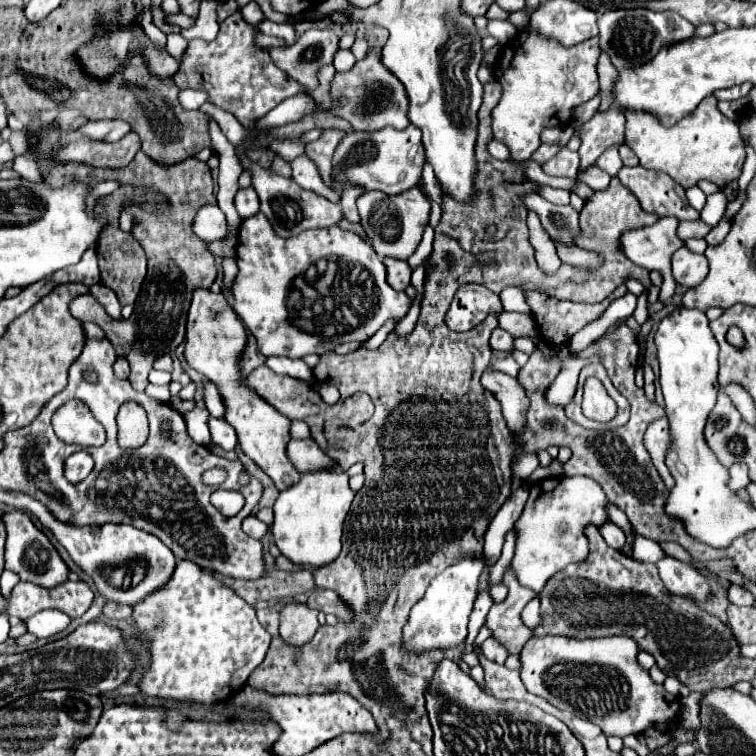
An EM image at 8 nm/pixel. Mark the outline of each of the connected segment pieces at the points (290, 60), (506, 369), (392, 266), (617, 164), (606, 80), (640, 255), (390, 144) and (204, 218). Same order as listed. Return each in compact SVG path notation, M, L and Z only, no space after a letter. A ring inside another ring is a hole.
M311 28L287 48L271 48L269 54L277 68L285 70L307 88L317 88L317 68L333 62L339 38L333 30Z
M509 354L509 356L505 356L505 358L493 358L491 360L491 366L495 368L495 370L499 370L499 372L503 372L503 374L509 374L509 376L519 376L519 370L521 370L521 366L515 362L515 358Z
M385 258L385 268L387 268L387 280L393 288L405 290L411 282L411 266L407 260L395 260L395 258Z
M617 146L605 150L605 152L601 154L601 158L595 162L595 166L599 166L601 170L605 170L609 176L617 176L617 172L619 172L621 166L623 166L623 162L621 162L621 158L619 158L619 152L617 152Z
M601 52L599 56L599 62L597 62L597 72L599 72L599 82L601 84L611 84L611 80L615 78L615 66L611 64L607 52Z
M659 218L653 226L645 226L645 228L637 228L637 230L629 230L623 232L619 238L621 244L621 252L637 266L647 268L647 270L659 270L663 274L663 285L660 287L659 300L665 302L669 296L673 296L673 288L675 288L675 280L671 271L671 256L675 250L679 250L683 246L683 242L677 238L675 230L677 230L679 220L677 218Z
M409 124L405 130L383 128L379 132L349 132L339 144L335 156L335 176L349 184L359 184L365 190L383 190L387 194L399 194L421 182L421 170L425 164L425 152L421 144L421 130Z
M213 204L201 206L193 220L193 232L205 242L225 238L227 236L227 220L225 220L223 210Z

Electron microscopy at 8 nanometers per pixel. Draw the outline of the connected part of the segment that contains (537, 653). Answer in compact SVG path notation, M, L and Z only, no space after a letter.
M543 636L531 638L521 652L521 680L529 692L535 696L547 698L553 706L559 708L559 702L565 700L565 708L579 718L595 722L605 736L625 738L627 734L641 734L651 724L671 722L673 714L667 710L671 704L665 698L663 684L651 680L649 672L637 662L639 644L629 636L607 636L595 640L571 640L563 636Z

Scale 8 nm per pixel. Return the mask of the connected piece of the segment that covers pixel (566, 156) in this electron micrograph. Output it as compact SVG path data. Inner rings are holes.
M561 148L561 152L543 166L549 176L569 176L575 178L579 170L579 154L571 152L569 148Z

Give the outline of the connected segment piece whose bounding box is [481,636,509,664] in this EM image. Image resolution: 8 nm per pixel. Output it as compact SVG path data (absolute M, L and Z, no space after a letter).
M491 636L491 638L487 638L487 640L481 644L481 652L483 652L489 660L499 662L499 664L503 664L503 662L507 660L507 656L509 656L509 652L503 648L503 644L495 642L495 640L493 640L493 636Z

